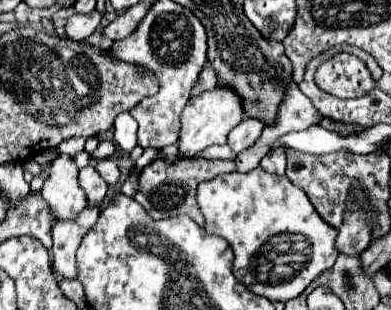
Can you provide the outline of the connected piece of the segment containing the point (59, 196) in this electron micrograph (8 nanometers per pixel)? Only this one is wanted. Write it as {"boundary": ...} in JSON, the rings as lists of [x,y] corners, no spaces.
{"boundary":[[[61,153],[51,167],[51,175],[45,181],[41,195],[49,203],[57,219],[75,219],[85,207],[85,191],[77,183],[77,171],[71,155]]]}

